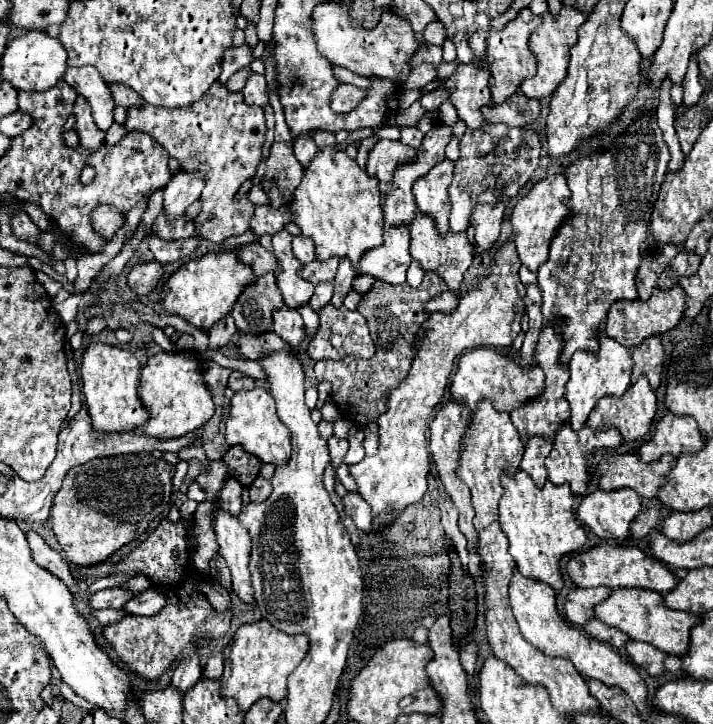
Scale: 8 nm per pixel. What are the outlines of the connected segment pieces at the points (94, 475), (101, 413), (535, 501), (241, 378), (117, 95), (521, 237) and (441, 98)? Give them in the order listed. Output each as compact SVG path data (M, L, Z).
M150 453L114 455L74 467L50 511L52 529L70 563L92 567L110 559L120 547L138 539L170 507L172 465Z
M92 343L84 351L80 369L82 369L82 381L84 381L82 391L88 405L88 415L92 419L92 427L96 427L100 433L132 433L150 419L138 395L142 365L130 351L110 347L104 343Z
M524 471L504 475L502 487L504 495L500 499L500 525L510 541L508 551L514 557L518 571L524 577L552 585L558 593L564 587L564 579L560 573L562 557L582 553L582 547L588 539L586 529L574 515L574 497L570 493L570 487L554 487L548 481L544 489L538 489L530 475Z
M234 371L234 373L230 375L230 379L228 379L228 387L230 387L232 391L252 389L252 385L256 385L256 381L254 381L252 377L248 377L248 375L244 375L244 373L240 373L240 371Z
M110 83L110 91L114 95L116 105L128 109L128 107L142 107L144 99L140 99L140 95L136 95L136 91L132 91L130 87L124 87L122 83Z
M550 175L548 179L542 179L540 183L536 183L530 189L530 193L524 199L520 199L516 209L512 211L510 221L512 221L514 233L516 233L514 243L516 243L518 257L520 257L522 265L526 265L534 273L548 259L548 249L550 249L552 239L556 237L562 223L572 215L568 205L564 203L566 199L570 199L570 189L566 185L566 177L564 175Z
M442 87L442 89L438 89L438 91L432 91L432 93L424 95L424 97L420 99L420 105L422 105L426 111L436 111L448 97L450 97L450 91Z

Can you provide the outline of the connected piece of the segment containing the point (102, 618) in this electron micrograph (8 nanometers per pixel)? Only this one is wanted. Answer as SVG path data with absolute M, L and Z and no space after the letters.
M106 609L106 611L94 611L94 615L98 617L98 621L102 625L108 625L108 623L116 623L124 617L124 611L114 611L114 609Z

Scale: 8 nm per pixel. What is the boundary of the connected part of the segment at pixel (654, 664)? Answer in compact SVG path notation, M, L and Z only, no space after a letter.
M628 641L626 653L628 653L628 657L634 661L636 667L644 669L644 671L650 673L652 677L664 673L666 653L662 653L660 649L652 647L652 645L648 645L648 643L642 643L642 641Z

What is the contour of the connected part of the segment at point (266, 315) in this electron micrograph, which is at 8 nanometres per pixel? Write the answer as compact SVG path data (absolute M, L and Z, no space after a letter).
M272 273L258 279L256 285L250 285L240 295L238 303L232 309L232 317L240 333L264 335L272 331L272 311L280 309L284 301L276 287Z

